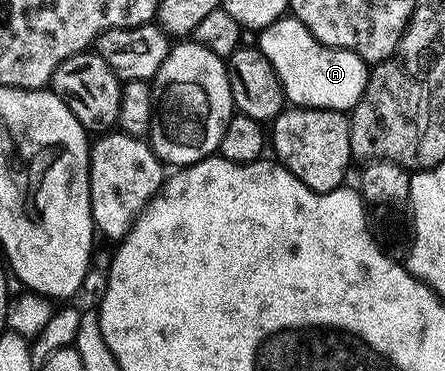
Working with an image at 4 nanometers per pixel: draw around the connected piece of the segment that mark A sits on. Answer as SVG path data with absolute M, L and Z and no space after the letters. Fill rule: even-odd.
M279 17L272 25L259 30L258 48L274 67L284 88L284 96L293 106L310 109L338 109L351 111L360 102L368 86L369 66L349 49L335 49L324 45L298 18Z

